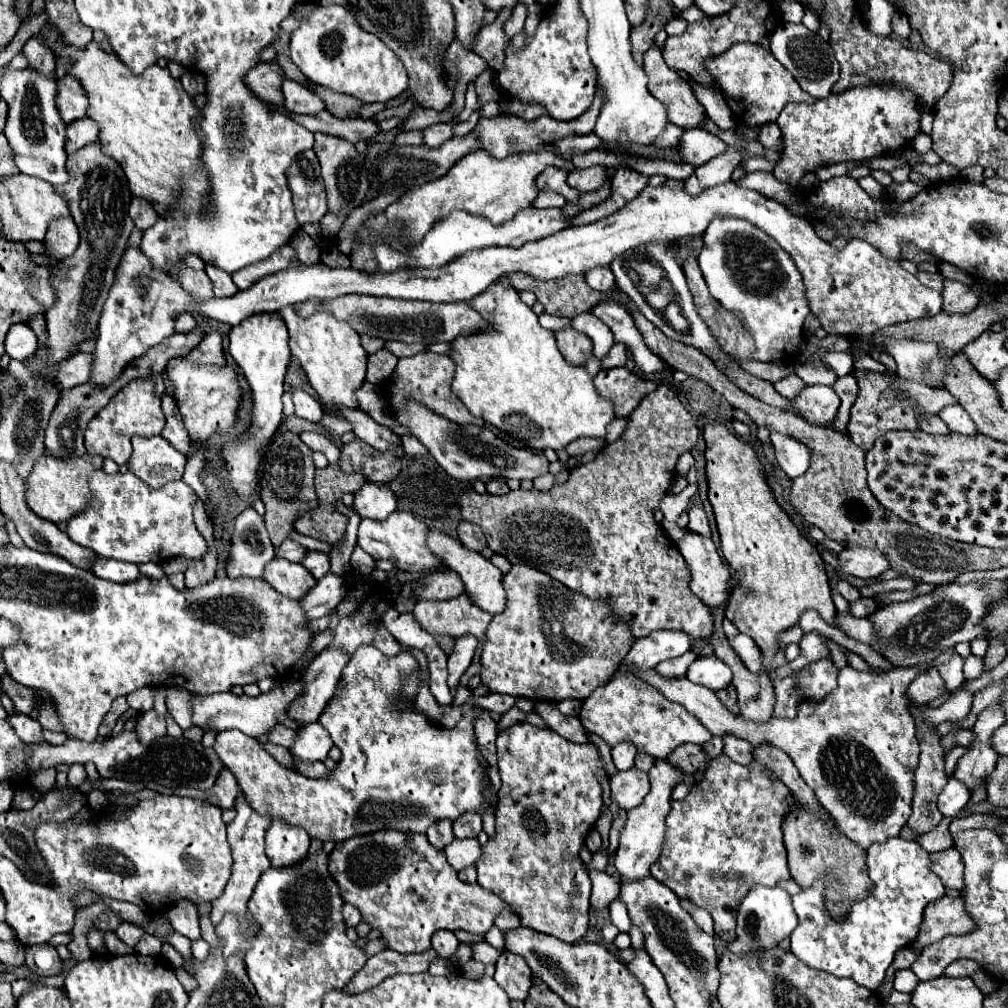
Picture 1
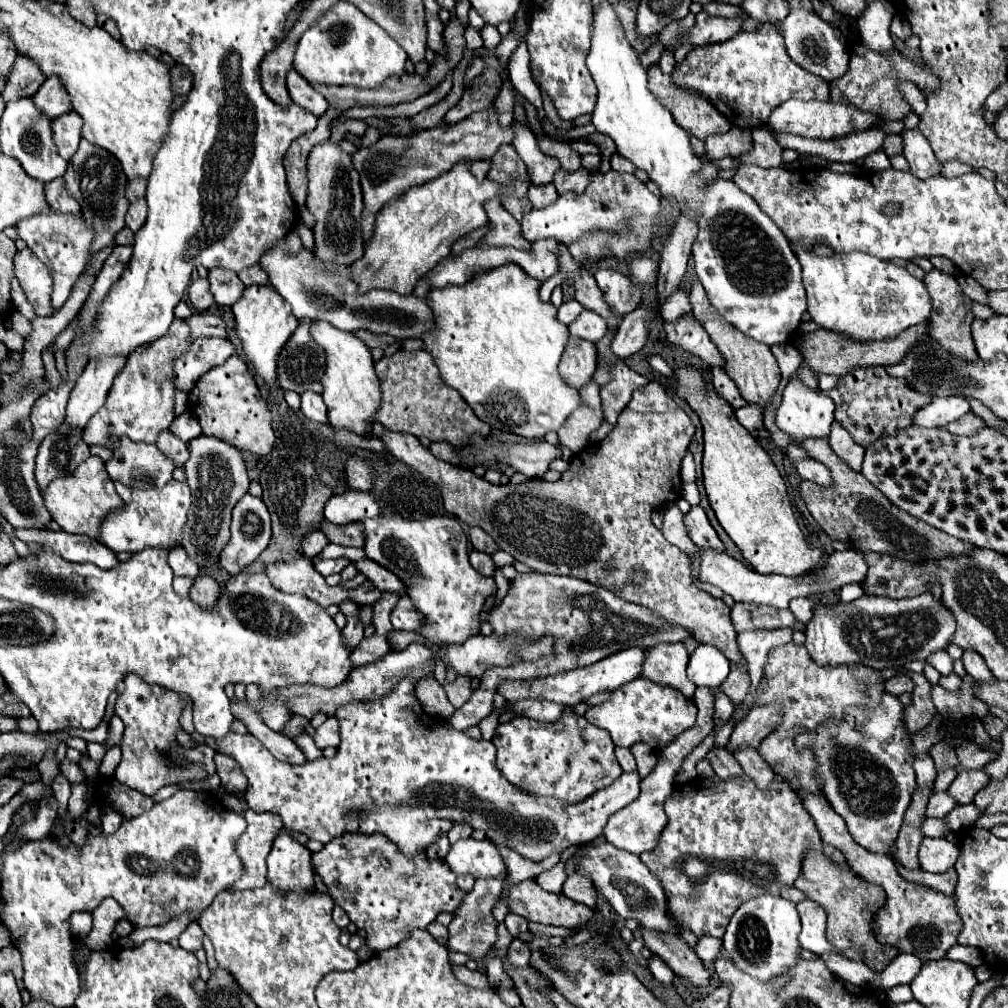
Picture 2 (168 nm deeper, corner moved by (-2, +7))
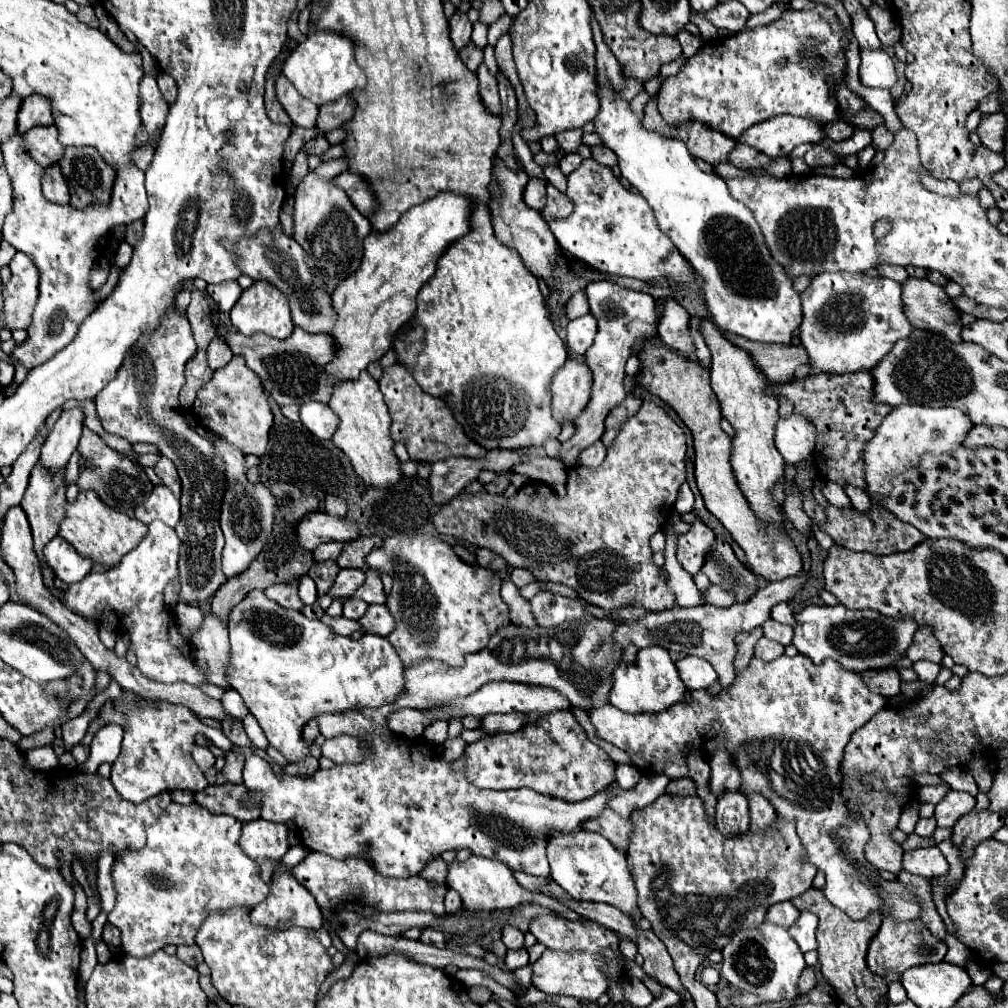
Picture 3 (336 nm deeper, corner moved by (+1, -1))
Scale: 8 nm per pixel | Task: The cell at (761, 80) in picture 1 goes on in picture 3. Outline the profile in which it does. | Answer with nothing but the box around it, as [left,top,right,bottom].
[657,2,847,140]

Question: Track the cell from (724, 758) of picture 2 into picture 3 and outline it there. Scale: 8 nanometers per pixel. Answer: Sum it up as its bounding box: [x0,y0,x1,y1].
[717,792,749,836]

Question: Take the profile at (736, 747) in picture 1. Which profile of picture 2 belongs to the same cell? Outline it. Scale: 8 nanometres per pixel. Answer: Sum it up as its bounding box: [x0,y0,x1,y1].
[734,748,774,790]

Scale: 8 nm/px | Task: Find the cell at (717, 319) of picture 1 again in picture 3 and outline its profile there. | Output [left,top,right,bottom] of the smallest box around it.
[699,318,785,522]

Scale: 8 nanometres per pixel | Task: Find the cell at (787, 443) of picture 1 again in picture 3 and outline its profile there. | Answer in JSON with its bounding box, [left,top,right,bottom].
[823,482,851,508]

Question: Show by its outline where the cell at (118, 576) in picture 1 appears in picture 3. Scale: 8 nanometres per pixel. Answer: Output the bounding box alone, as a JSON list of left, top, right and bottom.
[43,536,95,584]

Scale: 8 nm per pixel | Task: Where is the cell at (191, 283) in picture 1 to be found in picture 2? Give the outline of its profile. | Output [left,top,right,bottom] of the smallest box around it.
[190,278,214,312]

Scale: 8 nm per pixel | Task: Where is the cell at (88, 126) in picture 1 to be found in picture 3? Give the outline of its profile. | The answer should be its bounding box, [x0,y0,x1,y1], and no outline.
[25,124,65,168]

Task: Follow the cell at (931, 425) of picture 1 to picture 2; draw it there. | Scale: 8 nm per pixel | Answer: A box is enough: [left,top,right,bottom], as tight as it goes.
[946,412,986,436]

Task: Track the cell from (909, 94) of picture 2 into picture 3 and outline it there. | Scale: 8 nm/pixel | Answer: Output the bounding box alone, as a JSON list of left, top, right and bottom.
[859,48,897,90]

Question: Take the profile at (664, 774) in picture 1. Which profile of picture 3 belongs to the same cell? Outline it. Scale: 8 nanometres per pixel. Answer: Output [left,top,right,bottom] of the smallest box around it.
[583,808,635,852]

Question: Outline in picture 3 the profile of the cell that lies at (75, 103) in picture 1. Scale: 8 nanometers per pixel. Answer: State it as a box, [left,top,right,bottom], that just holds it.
[17,94,53,132]

